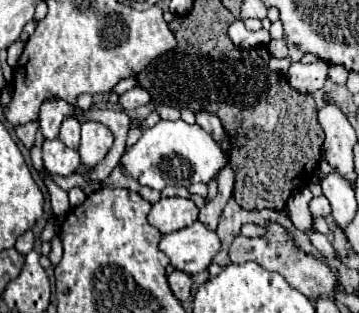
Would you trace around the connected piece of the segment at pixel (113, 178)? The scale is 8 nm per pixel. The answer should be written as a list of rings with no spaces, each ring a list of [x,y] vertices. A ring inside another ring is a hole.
[[[119,166],[103,180],[103,186],[107,186],[107,188],[127,188],[127,190],[135,190],[135,192],[141,188],[139,182],[135,178],[129,178]]]

